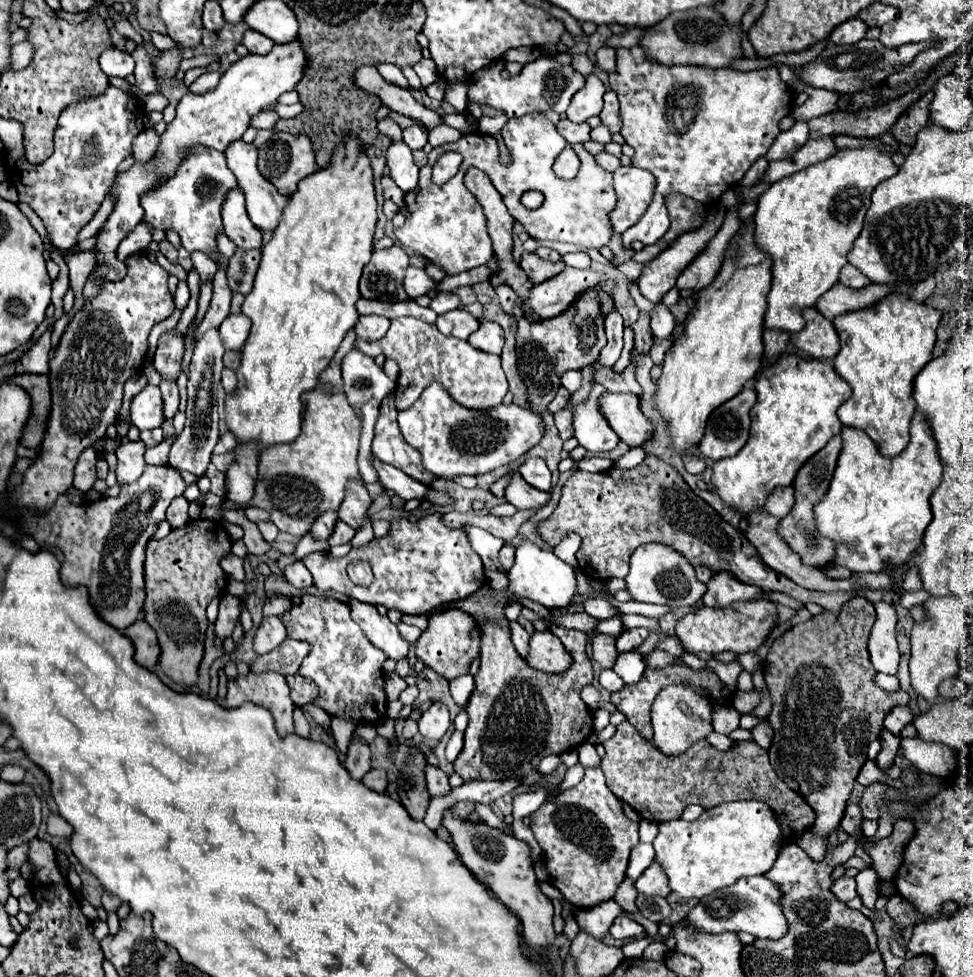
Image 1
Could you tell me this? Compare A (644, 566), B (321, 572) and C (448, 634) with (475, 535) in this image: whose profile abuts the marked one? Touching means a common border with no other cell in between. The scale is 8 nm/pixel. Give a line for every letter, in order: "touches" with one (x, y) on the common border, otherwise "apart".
A: apart
B: touches (473, 549)
C: apart

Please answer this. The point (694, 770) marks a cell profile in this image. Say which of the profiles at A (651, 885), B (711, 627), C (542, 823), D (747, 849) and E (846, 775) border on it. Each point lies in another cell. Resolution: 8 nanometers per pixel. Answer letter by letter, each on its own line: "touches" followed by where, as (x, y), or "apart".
A: apart
B: apart
C: touches (608, 786)
D: touches (761, 802)
E: touches (791, 788)

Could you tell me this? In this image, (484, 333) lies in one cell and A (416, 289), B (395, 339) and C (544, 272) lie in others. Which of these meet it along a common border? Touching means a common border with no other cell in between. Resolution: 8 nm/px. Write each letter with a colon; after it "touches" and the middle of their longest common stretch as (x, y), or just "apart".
A: apart
B: touches (482, 350)
C: apart

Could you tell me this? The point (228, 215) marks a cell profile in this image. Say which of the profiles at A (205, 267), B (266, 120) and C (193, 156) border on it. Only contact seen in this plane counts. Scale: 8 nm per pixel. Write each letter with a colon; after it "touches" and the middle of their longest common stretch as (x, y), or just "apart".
A: apart
B: apart
C: touches (221, 207)

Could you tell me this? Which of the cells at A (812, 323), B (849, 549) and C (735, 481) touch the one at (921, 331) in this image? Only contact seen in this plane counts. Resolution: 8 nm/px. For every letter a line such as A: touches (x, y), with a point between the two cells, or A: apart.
A: touches (839, 338)
B: touches (877, 445)
C: touches (847, 399)

